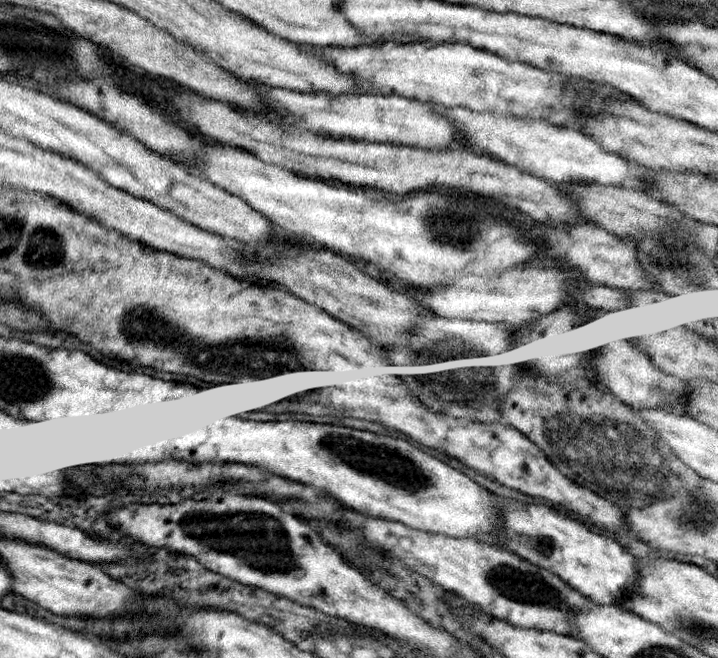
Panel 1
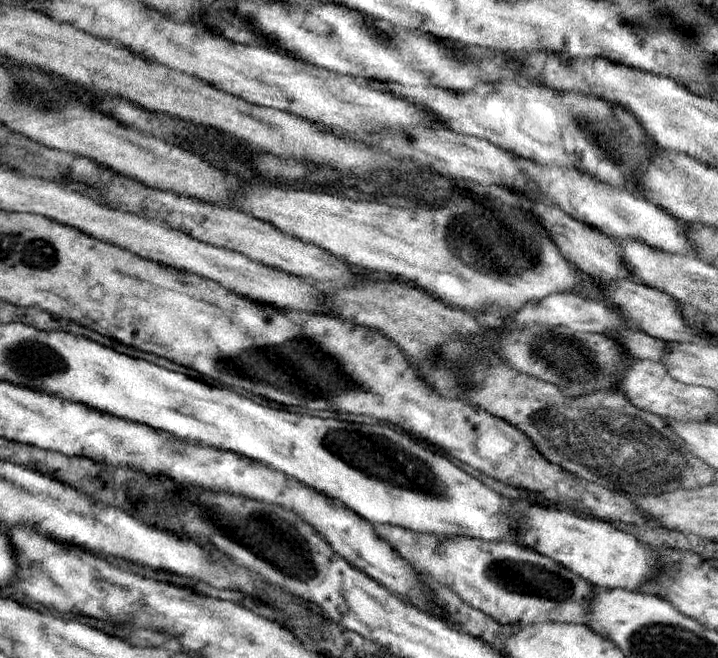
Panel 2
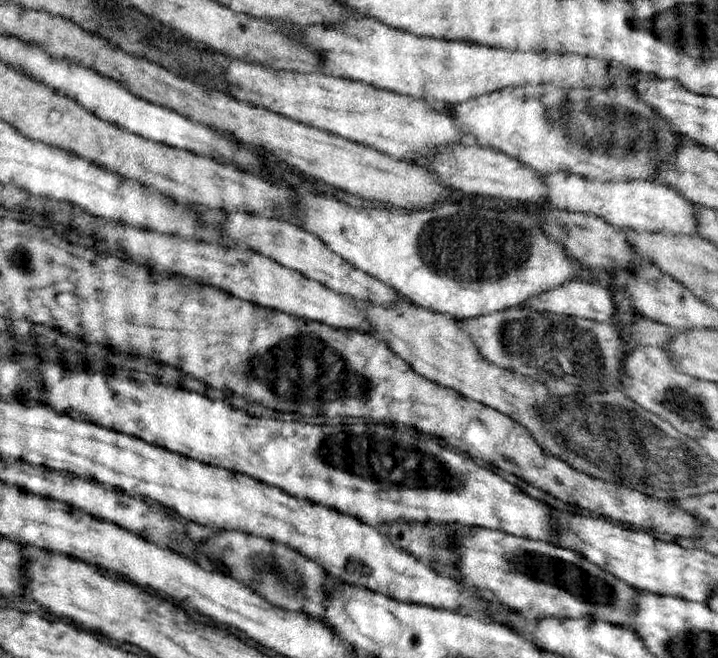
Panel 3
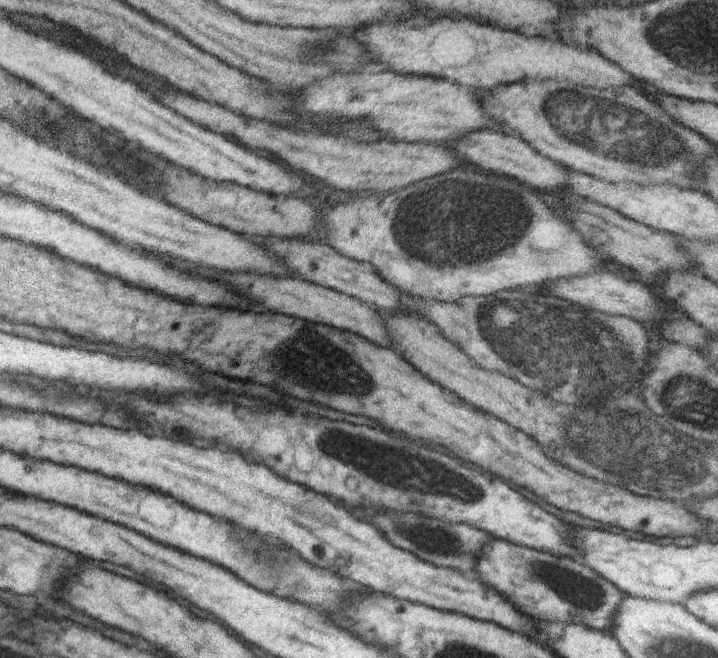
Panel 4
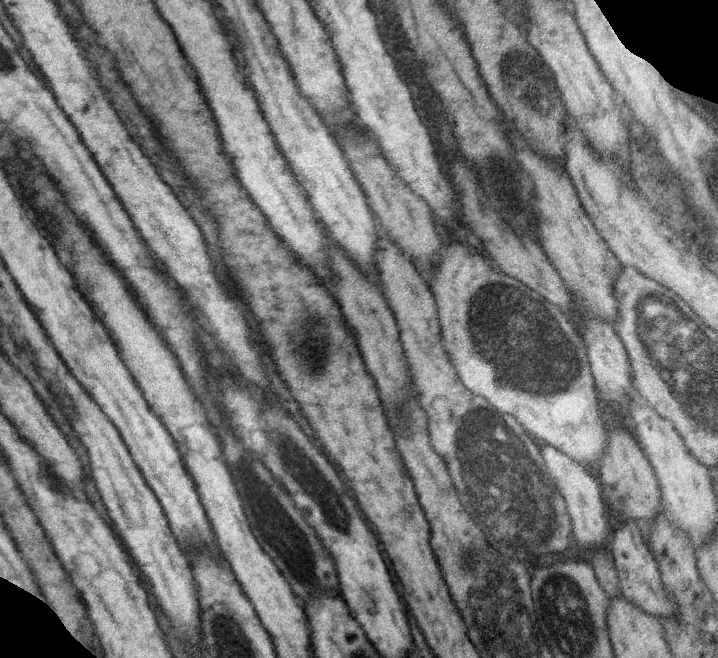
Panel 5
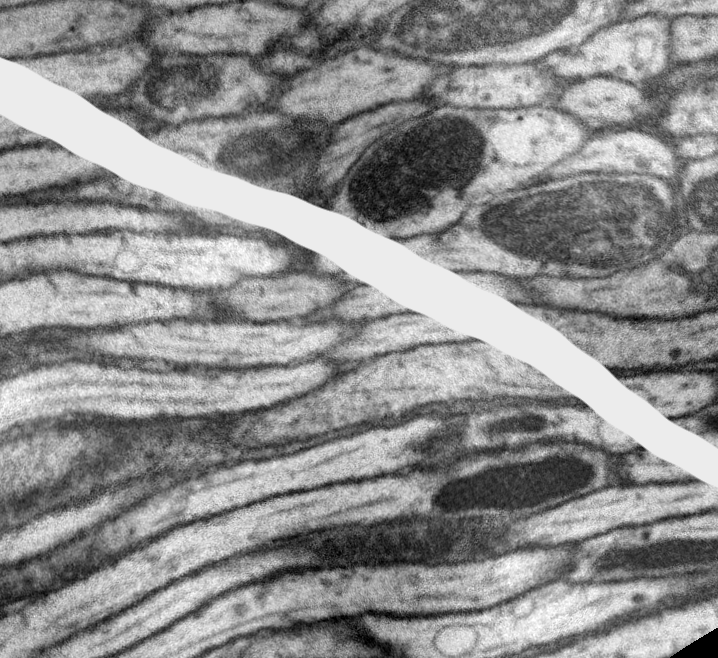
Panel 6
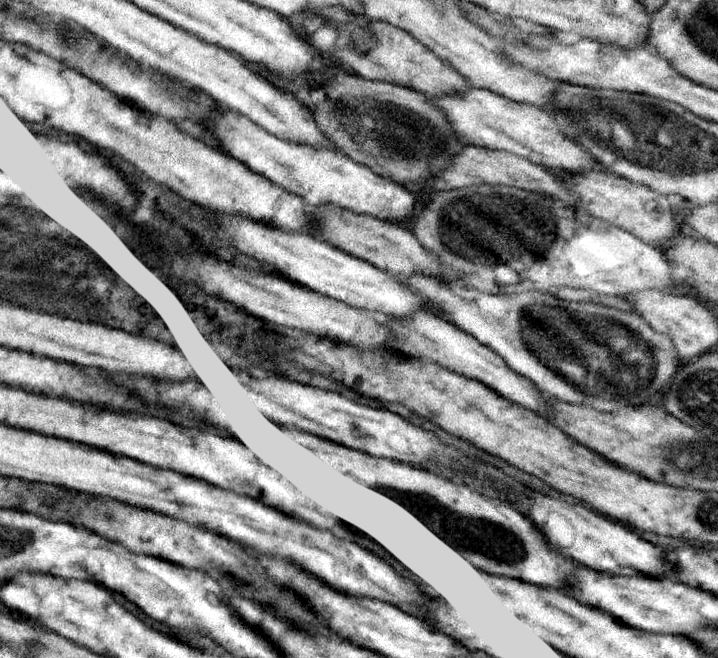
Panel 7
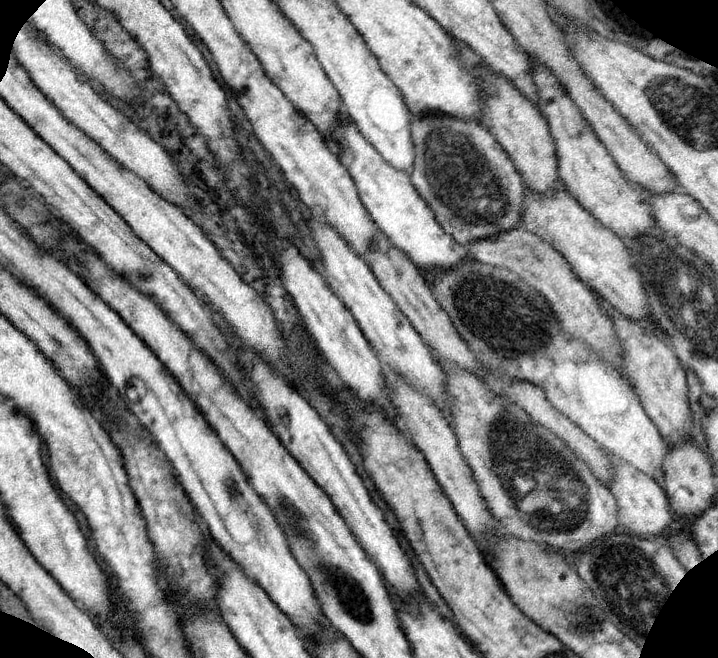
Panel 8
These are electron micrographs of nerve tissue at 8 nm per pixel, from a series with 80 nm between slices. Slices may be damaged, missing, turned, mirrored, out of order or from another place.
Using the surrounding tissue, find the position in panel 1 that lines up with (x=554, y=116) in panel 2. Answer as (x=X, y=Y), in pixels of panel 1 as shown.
(x=542, y=86)

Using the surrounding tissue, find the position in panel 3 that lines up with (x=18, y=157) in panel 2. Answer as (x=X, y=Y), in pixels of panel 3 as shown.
(x=2, y=152)

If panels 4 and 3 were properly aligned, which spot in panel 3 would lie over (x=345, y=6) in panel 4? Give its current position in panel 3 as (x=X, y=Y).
(x=329, y=9)

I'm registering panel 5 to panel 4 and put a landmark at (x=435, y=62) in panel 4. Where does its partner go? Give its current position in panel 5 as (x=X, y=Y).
(x=579, y=178)

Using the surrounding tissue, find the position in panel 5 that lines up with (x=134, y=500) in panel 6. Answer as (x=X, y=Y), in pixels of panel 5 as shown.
(x=148, y=163)

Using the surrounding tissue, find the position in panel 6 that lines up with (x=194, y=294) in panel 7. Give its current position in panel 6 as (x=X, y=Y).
(x=191, y=417)

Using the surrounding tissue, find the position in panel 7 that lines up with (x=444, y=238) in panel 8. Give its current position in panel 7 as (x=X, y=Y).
(x=418, y=192)

